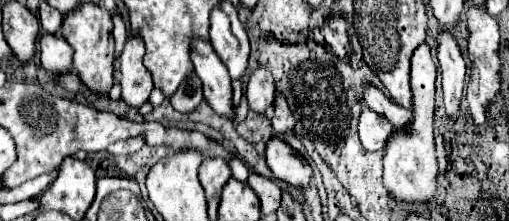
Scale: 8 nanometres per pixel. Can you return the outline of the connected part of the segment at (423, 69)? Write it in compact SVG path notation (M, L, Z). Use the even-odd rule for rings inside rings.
M422 44L412 56L412 94L414 94L414 122L408 134L396 132L386 146L384 154L384 186L388 196L396 202L426 204L436 194L436 148L432 136L432 116L434 116L434 80L436 66L430 58L428 44Z

